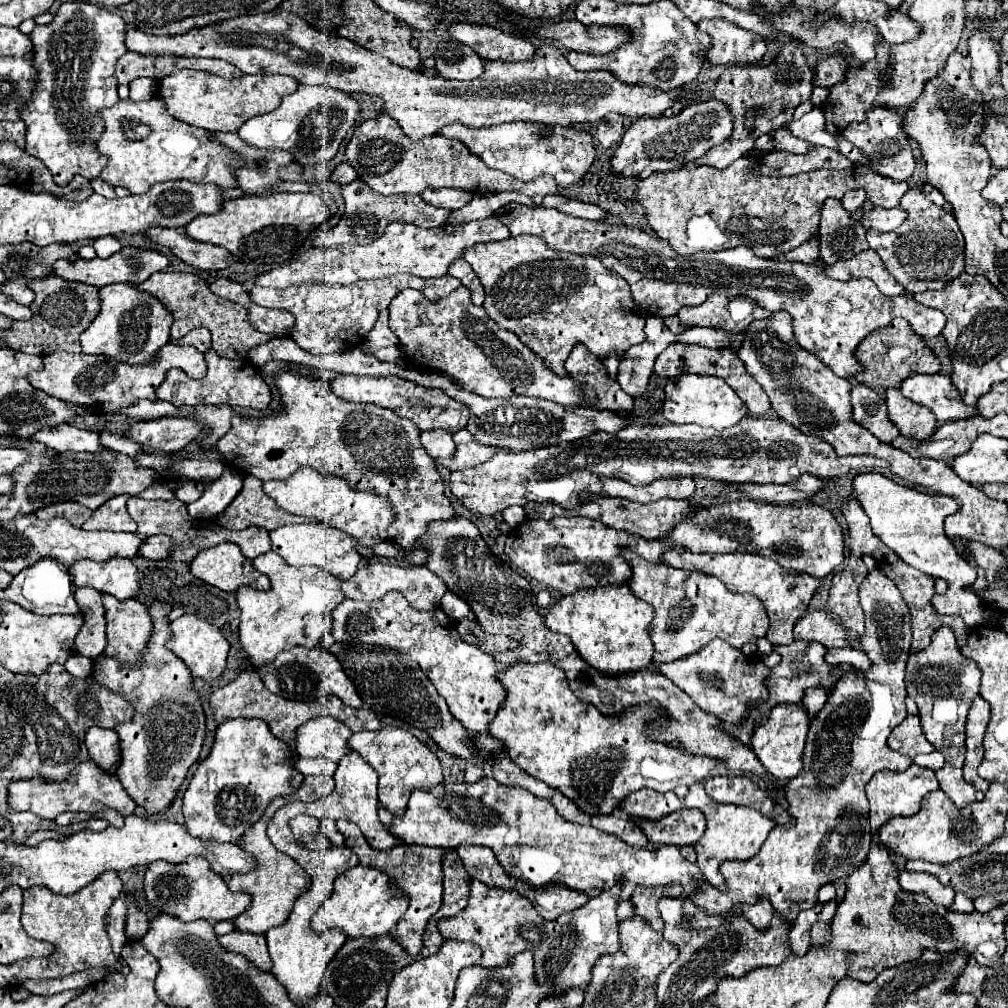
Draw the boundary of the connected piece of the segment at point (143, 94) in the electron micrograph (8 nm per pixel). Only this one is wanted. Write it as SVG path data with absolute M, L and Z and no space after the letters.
M136 79L130 83L130 99L132 101L144 101L156 95L156 81L152 79Z

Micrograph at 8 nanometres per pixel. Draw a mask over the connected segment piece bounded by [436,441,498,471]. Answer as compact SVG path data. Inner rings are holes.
M472 441L468 445L458 445L454 459L436 459L436 465L448 471L468 469L468 467L476 467L478 463L488 461L490 455L494 455L496 451L498 451L496 447L482 447L478 441Z

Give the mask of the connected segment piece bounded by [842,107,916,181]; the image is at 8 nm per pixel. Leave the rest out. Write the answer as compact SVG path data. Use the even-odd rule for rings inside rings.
M874 107L872 111L866 113L866 121L862 123L850 123L842 135L844 139L848 139L850 143L854 143L856 147L860 147L870 159L872 159L872 167L886 177L892 177L896 181L908 181L916 163L912 157L912 149L908 143L908 137L902 131L902 115L896 113L896 109L888 109L888 107Z

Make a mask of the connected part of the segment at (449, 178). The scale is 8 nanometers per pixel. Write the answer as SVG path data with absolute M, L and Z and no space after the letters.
M390 115L364 121L354 129L354 137L346 145L346 161L356 169L358 177L376 193L422 193L424 189L454 187L470 193L500 193L512 191L516 179L502 171L488 169L482 159L472 155L460 141L446 139L442 135L430 135L420 141L412 141L402 135L402 129Z

